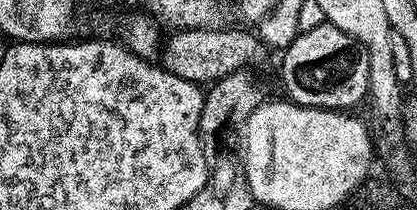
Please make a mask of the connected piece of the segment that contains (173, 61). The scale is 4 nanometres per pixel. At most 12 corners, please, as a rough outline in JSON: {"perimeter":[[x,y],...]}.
{"perimeter":[[174,30],[165,70],[212,85],[260,61],[254,32]]}

